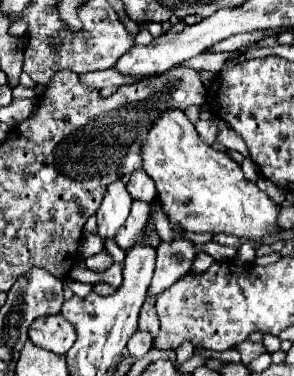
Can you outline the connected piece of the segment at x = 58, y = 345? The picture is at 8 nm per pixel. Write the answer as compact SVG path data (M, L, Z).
M61 314L43 316L31 324L29 340L55 354L67 354L75 342L75 328Z

